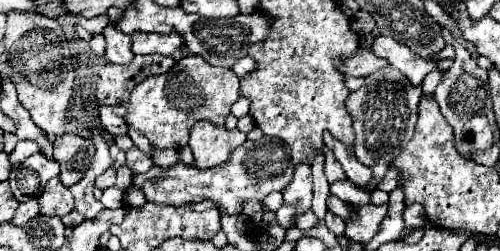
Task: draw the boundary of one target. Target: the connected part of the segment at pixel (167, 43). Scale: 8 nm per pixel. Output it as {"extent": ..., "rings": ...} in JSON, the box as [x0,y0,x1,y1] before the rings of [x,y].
{"extent":[132,32,186,58],"rings":[[[138,32],[136,36],[132,36],[134,54],[162,54],[162,56],[180,58],[184,46],[186,46],[184,36],[180,32],[170,32],[170,34]]]}

